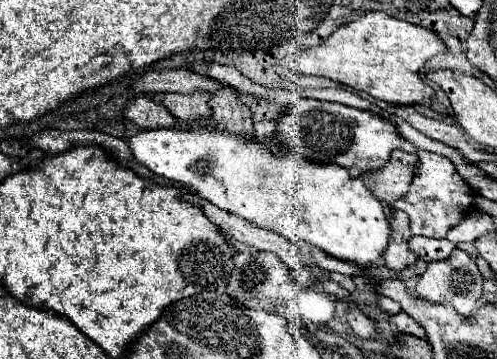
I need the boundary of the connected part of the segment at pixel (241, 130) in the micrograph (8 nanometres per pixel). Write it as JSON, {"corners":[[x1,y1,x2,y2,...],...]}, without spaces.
{"corners":[[223,86,221,90,213,92,209,106,213,108,213,120,217,122,217,130,225,130,227,134,255,136,251,110,231,86]]}

